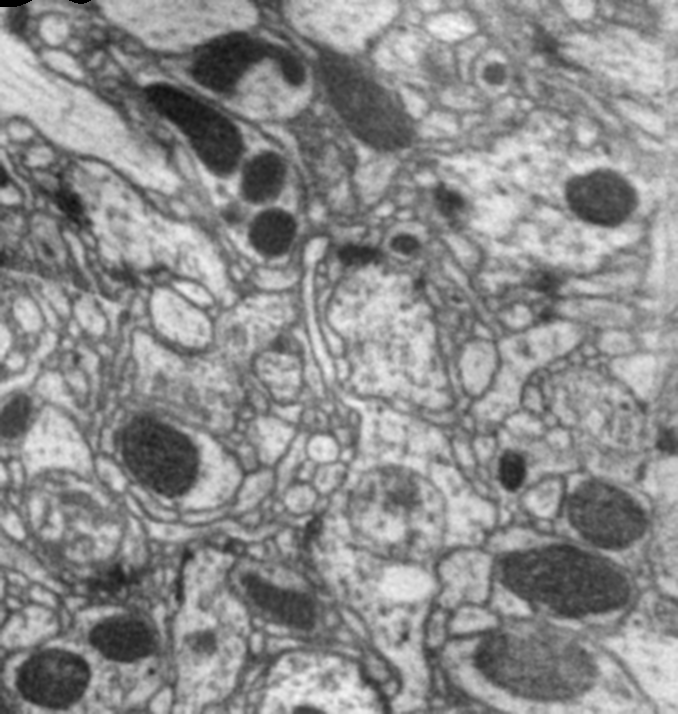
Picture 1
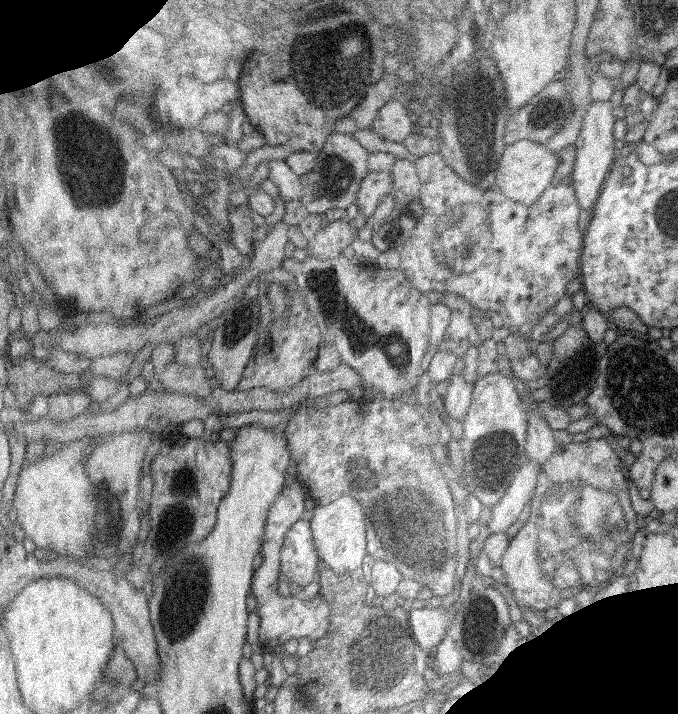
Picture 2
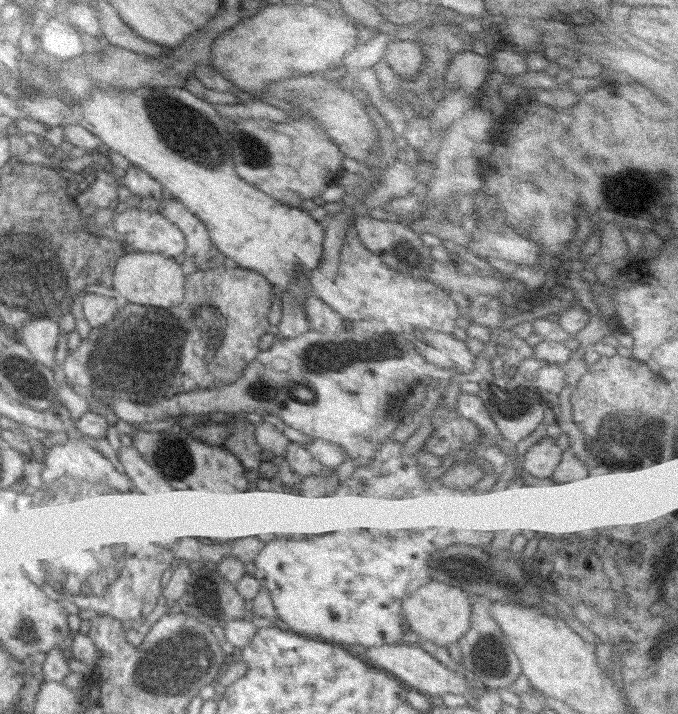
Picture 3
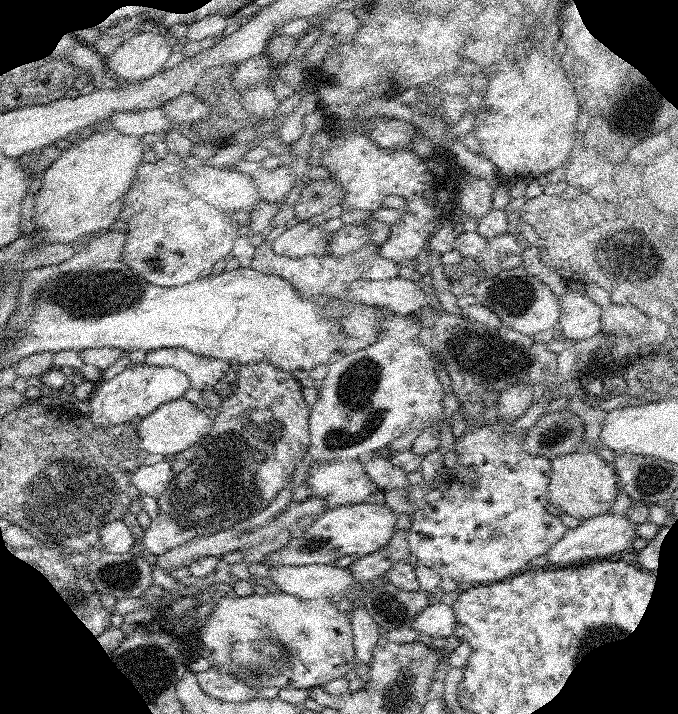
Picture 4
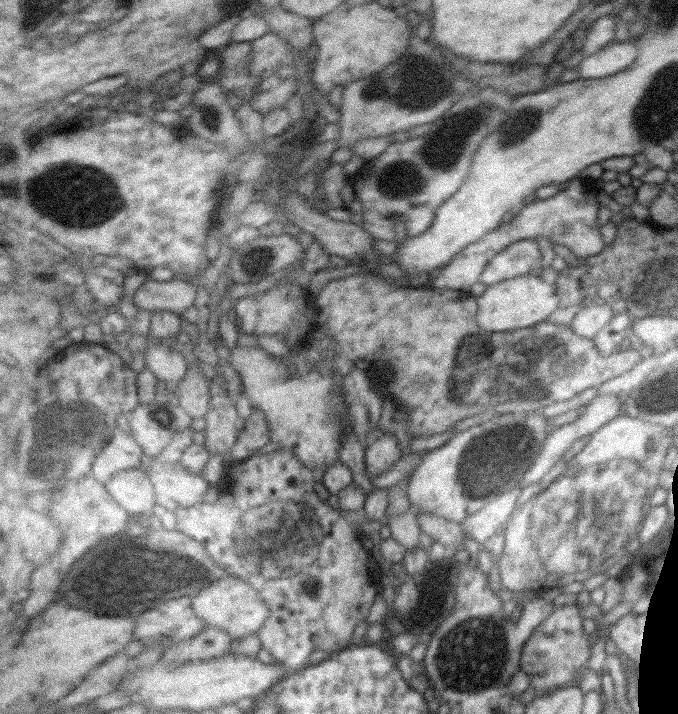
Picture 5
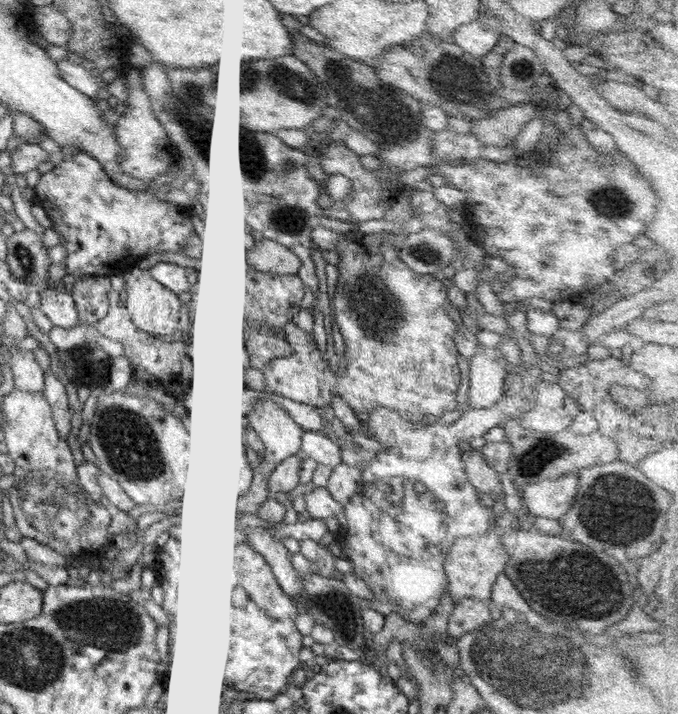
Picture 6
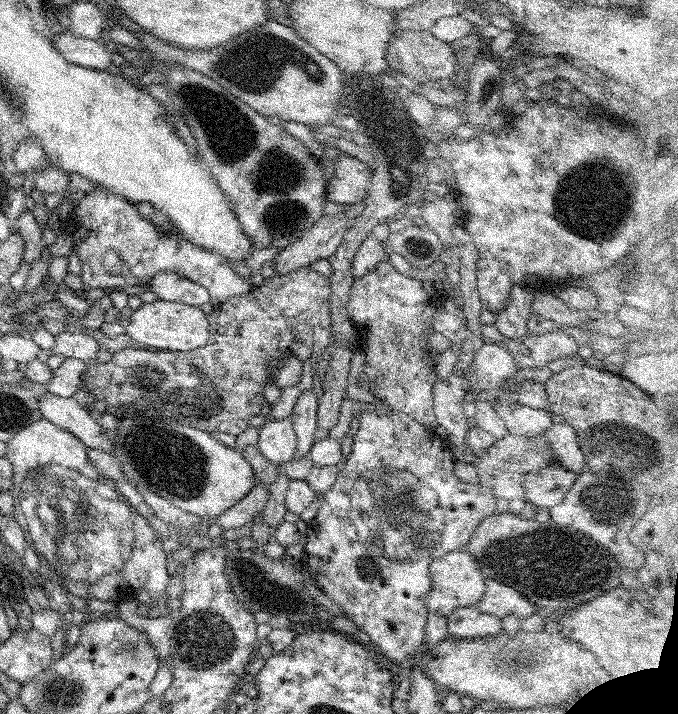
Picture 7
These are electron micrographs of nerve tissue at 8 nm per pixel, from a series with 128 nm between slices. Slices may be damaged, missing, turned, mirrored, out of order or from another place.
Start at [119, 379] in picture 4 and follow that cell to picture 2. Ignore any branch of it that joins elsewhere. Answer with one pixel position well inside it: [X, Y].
[300, 558]

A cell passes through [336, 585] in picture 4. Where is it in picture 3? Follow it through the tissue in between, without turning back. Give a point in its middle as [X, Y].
[144, 478]

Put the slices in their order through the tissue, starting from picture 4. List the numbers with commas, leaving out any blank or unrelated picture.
4, 3, 2, 5, 7, 1, 6

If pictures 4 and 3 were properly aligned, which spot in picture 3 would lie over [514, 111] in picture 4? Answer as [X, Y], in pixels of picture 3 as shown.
[660, 281]

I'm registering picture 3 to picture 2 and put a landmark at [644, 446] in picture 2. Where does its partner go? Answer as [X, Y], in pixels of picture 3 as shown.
[134, 640]

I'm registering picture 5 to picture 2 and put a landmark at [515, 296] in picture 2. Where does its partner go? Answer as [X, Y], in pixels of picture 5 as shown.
[353, 570]

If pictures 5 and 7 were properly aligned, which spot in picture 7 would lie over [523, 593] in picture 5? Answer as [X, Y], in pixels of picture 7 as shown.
[144, 599]

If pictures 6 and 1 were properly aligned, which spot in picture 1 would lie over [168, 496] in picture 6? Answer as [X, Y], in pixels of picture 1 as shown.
[196, 499]

